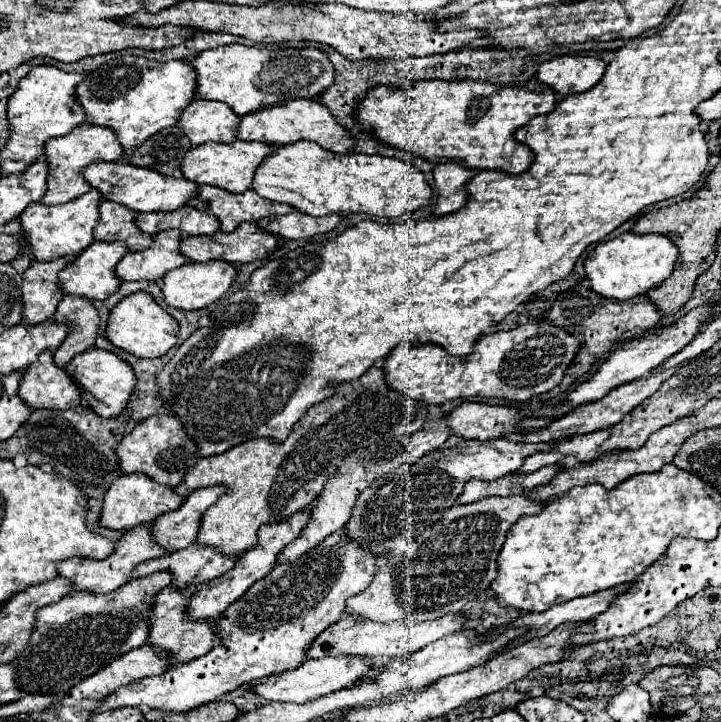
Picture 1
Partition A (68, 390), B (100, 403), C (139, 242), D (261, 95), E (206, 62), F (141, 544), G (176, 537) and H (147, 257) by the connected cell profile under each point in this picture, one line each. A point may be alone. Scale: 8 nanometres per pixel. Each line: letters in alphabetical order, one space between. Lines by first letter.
A
B
C
D E
F
G
H

